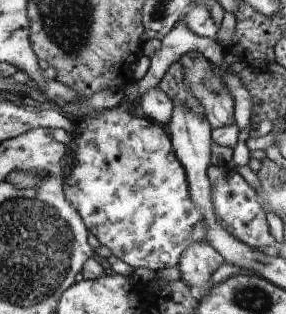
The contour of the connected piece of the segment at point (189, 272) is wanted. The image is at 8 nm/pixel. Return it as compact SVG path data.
M200 241L182 253L178 268L182 280L190 287L199 288L200 295L204 296L214 286L210 280L224 261L209 241Z

